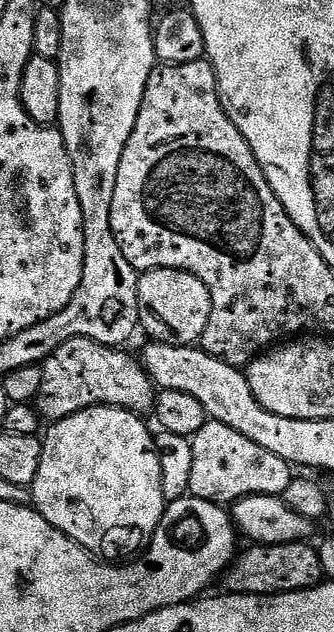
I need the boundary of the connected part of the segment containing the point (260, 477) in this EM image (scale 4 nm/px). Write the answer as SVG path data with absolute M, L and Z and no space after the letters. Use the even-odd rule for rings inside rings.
M214 420L200 427L193 435L191 447L193 472L190 493L194 497L205 498L210 502L229 504L245 493L281 496L285 488L289 488L293 477L292 463L249 440L241 432ZM199 462L203 462L203 470L207 470L207 478L203 478L203 470L199 470ZM247 466L251 466L251 474L247 474Z

